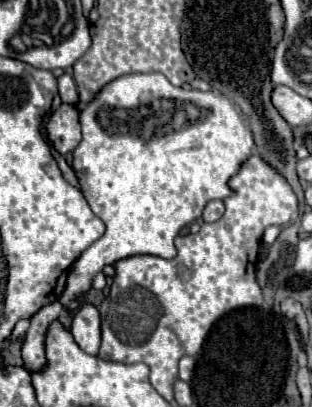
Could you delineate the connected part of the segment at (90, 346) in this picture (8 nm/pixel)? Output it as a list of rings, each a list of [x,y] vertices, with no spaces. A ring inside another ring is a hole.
[[[83,304],[73,316],[71,334],[83,352],[97,354],[101,342],[101,316],[93,304]]]

